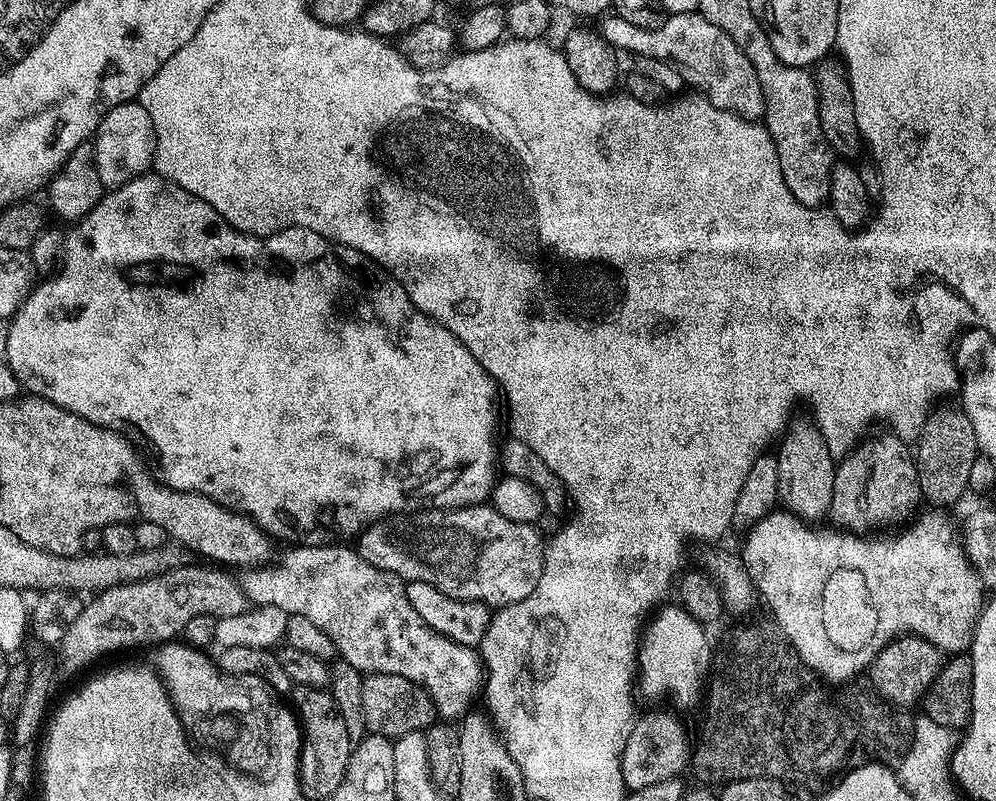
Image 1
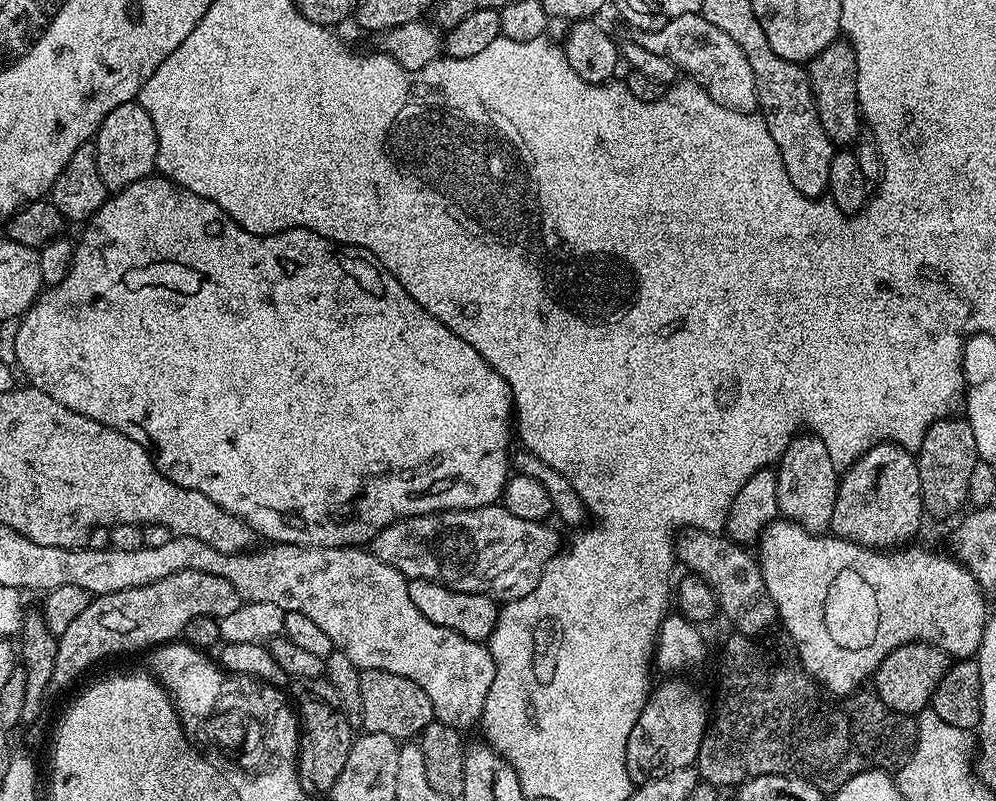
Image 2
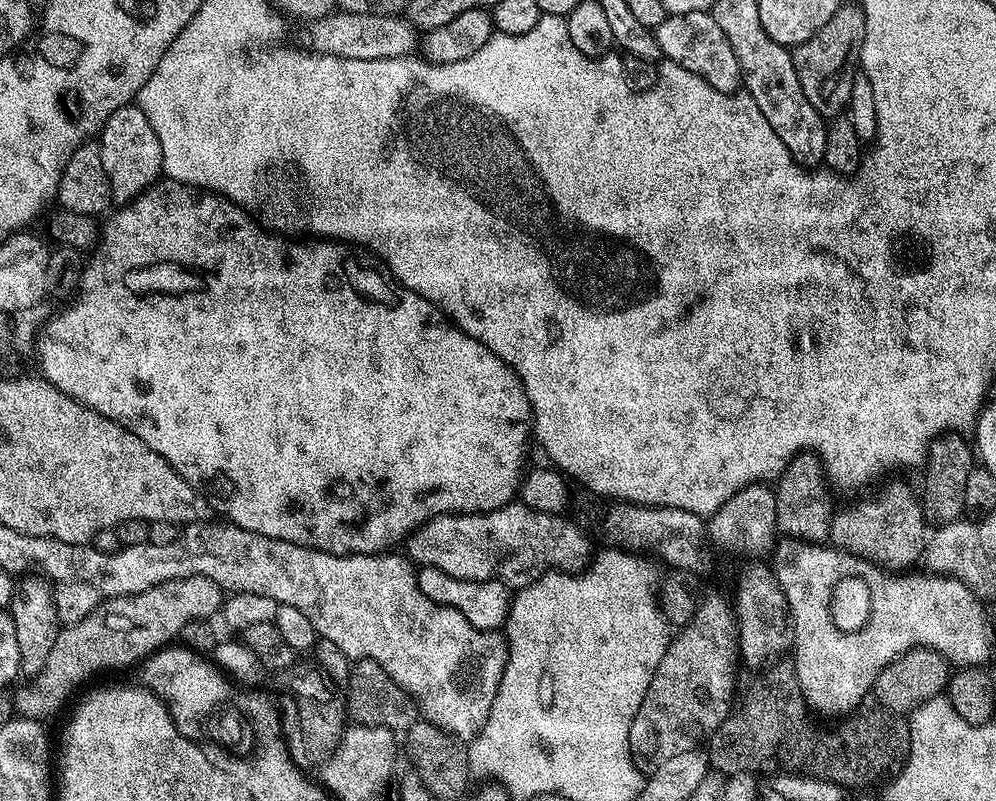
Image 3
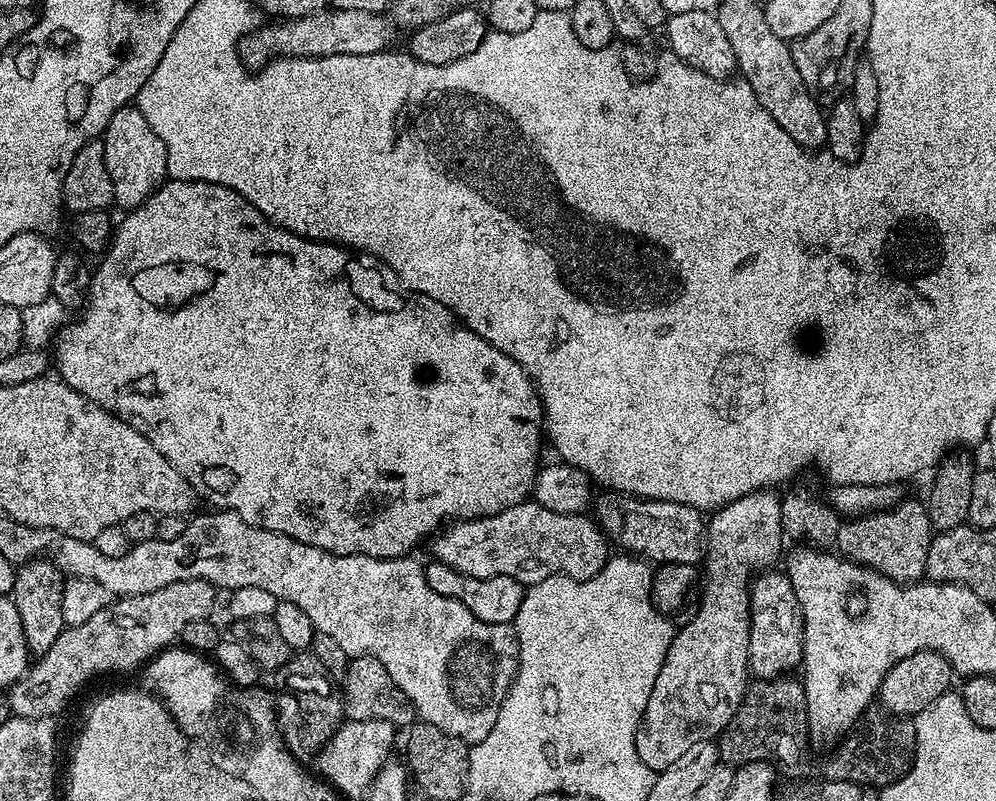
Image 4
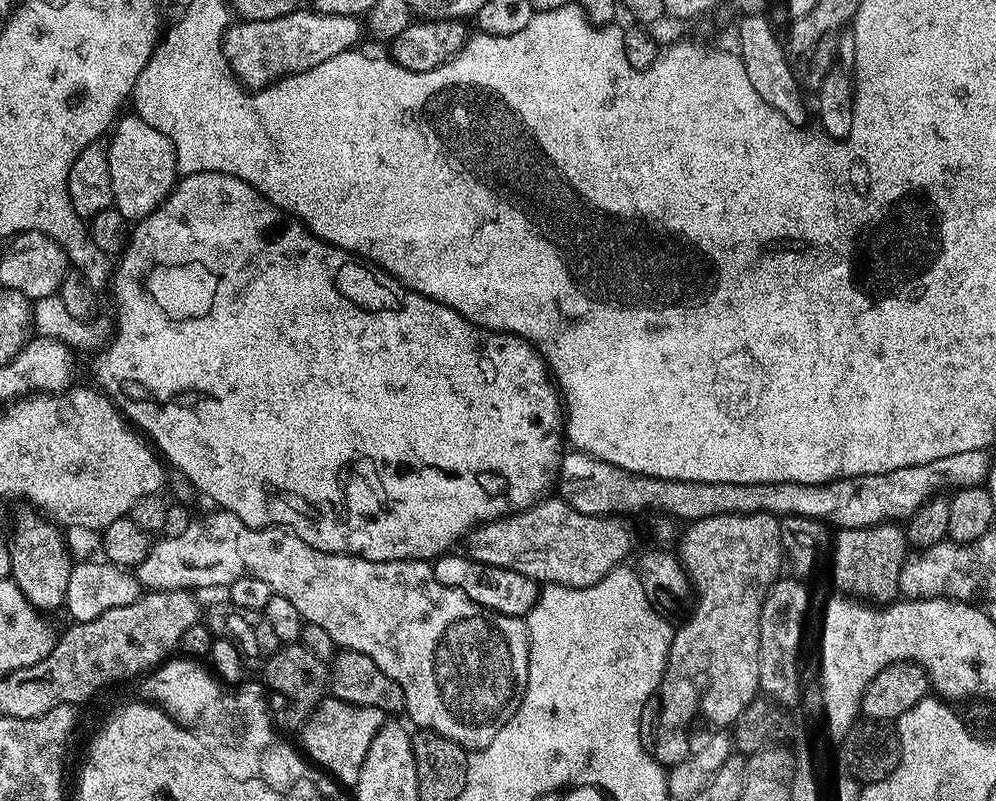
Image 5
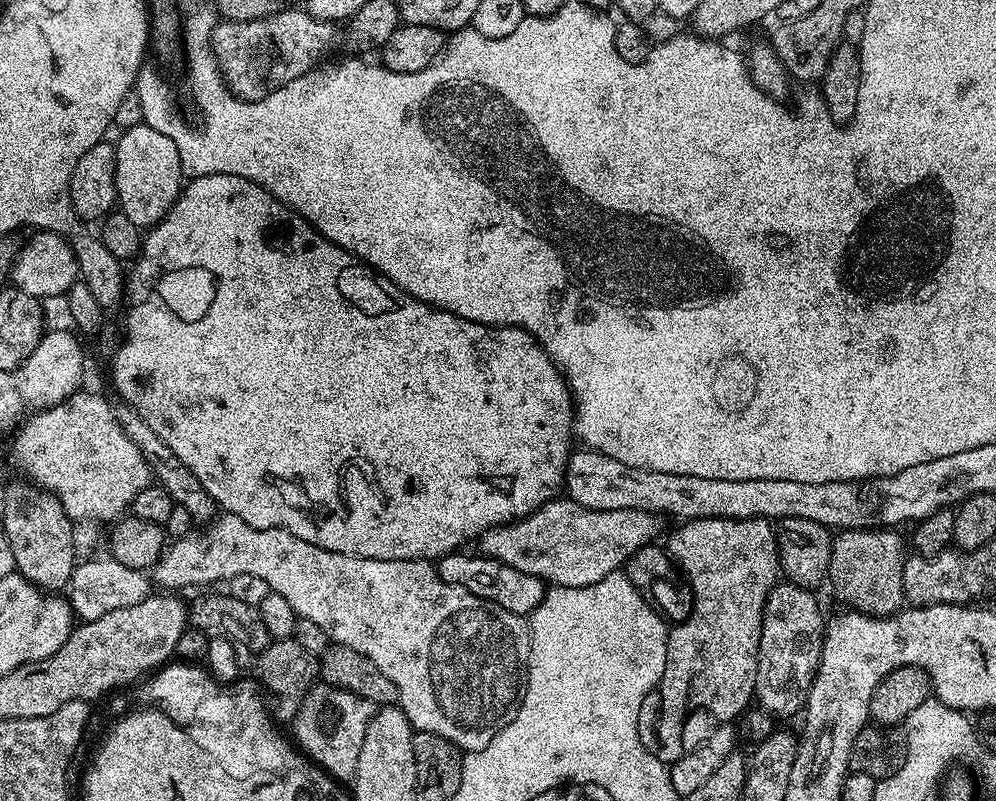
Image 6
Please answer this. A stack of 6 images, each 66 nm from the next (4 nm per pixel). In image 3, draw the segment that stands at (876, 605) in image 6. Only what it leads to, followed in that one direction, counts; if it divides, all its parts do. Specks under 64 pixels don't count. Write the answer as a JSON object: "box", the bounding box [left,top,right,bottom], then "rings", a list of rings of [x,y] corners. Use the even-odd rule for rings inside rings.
{"box":[826,480,926,570],"rings":[[[892,480],[884,484],[873,496],[864,496],[844,509],[837,511],[832,517],[832,525],[826,533],[831,547],[849,552],[878,564],[885,570],[908,570],[915,560],[924,555],[926,543],[926,521],[921,497],[908,484],[900,480]]]}

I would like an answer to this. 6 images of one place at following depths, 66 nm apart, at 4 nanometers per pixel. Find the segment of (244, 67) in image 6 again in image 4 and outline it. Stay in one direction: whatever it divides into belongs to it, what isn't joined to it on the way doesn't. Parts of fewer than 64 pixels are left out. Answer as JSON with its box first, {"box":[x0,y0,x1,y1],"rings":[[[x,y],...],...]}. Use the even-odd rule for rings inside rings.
{"box":[240,10,394,70],"rings":[[[325,10],[297,20],[276,22],[273,28],[257,27],[240,39],[243,63],[249,69],[259,70],[273,58],[286,56],[337,56],[350,54],[378,54],[393,47],[394,25],[387,15],[366,10]]]}

